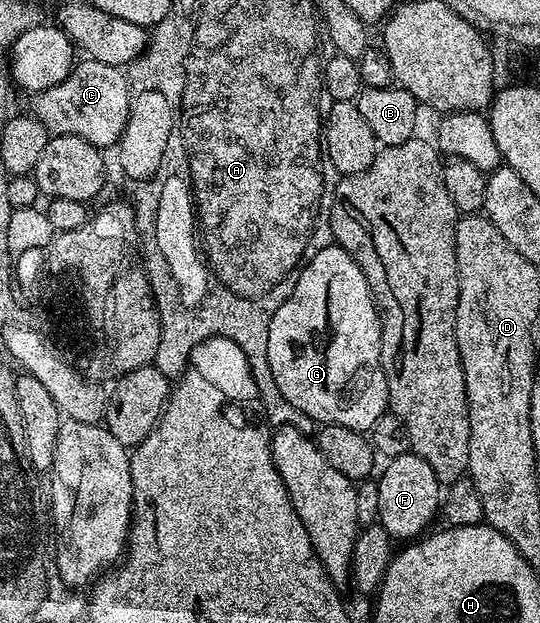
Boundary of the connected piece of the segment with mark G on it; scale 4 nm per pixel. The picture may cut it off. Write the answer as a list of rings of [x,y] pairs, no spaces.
[[[331,246],[320,250],[320,254],[316,254],[316,258],[312,258],[312,262],[308,262],[308,266],[302,271],[292,294],[282,303],[280,310],[276,310],[276,314],[272,314],[272,322],[268,322],[268,366],[272,370],[272,378],[276,378],[276,386],[280,386],[280,394],[284,394],[284,398],[288,398],[288,402],[292,402],[292,406],[296,406],[296,410],[300,410],[304,415],[309,416],[311,421],[317,422],[319,425],[348,426],[352,430],[366,434],[376,422],[376,418],[380,418],[387,412],[390,391],[382,369],[382,317],[374,302],[374,296],[370,293],[363,265],[359,261],[353,260],[343,248]]]

